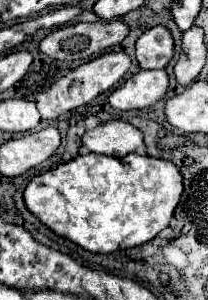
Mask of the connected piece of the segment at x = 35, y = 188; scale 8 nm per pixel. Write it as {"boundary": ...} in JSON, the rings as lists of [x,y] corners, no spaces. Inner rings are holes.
{"boundary":[[[129,153],[121,159],[109,155],[79,155],[55,169],[49,169],[29,181],[23,191],[25,207],[51,231],[73,241],[91,253],[113,253],[151,241],[165,229],[175,213],[183,193],[183,177],[171,161]]]}

